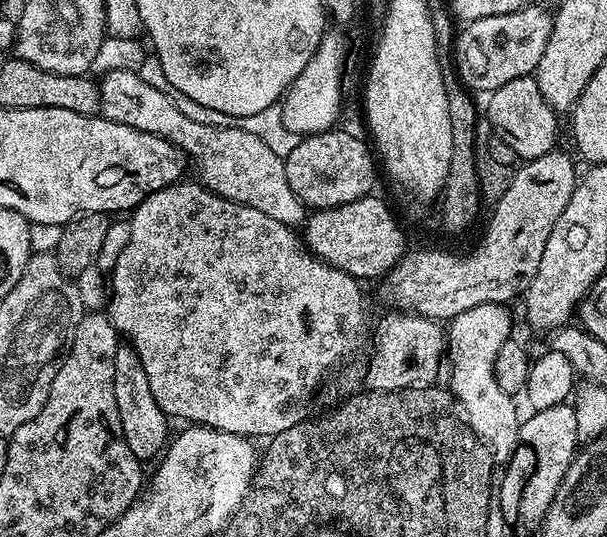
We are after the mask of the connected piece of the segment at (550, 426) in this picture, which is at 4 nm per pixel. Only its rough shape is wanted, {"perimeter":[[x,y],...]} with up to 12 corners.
{"perimeter":[[574,405],[536,410],[519,441],[536,453],[520,512],[541,520],[581,439]]}

